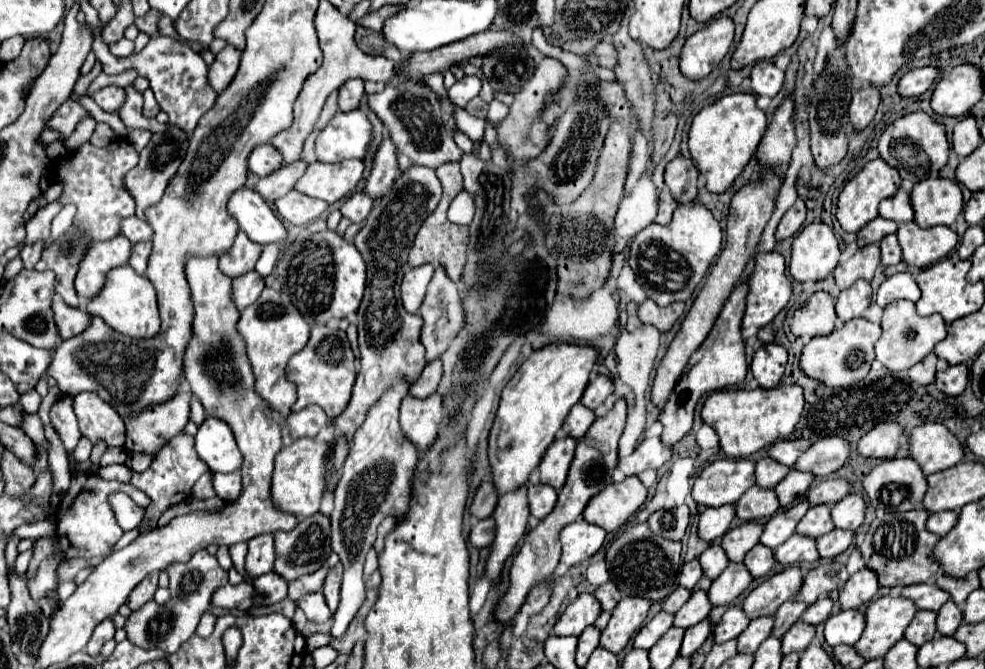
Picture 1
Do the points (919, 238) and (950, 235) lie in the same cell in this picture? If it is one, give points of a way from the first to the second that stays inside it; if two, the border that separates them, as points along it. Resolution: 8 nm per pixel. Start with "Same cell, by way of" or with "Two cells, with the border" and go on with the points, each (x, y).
Same cell, by way of (942, 243)

